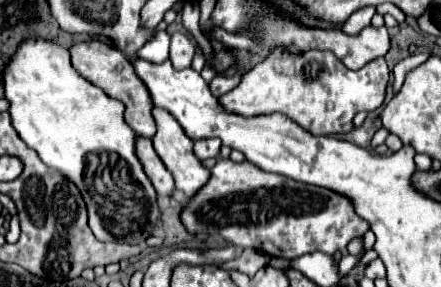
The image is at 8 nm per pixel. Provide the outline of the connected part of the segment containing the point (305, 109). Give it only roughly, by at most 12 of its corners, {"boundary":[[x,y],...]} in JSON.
{"boundary":[[329,50],[273,52],[219,98],[347,134],[385,100],[383,58],[347,70]]}

